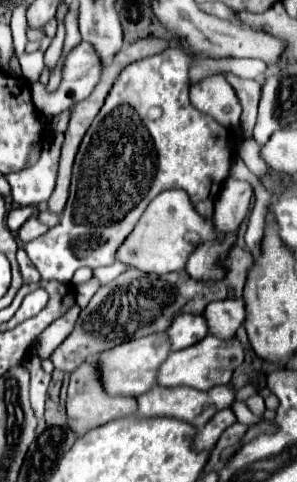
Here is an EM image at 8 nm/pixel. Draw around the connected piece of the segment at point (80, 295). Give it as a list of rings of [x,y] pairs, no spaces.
[[[92,277],[90,281],[86,281],[86,283],[76,285],[74,295],[76,295],[76,303],[78,303],[78,307],[86,307],[88,301],[92,299],[92,295],[98,291],[98,287],[100,287],[100,281],[94,279],[94,277]]]

